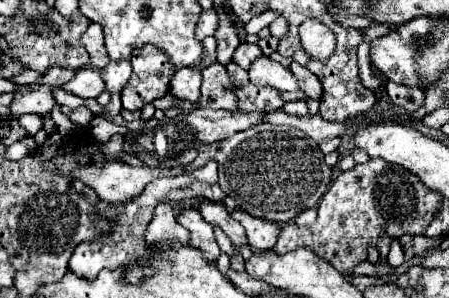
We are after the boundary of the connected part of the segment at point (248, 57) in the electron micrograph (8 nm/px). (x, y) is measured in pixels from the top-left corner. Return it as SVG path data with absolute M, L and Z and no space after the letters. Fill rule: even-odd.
M241 43L233 53L233 61L243 69L249 69L251 63L259 57L263 57L263 51L259 49L259 45L253 45L253 43Z

